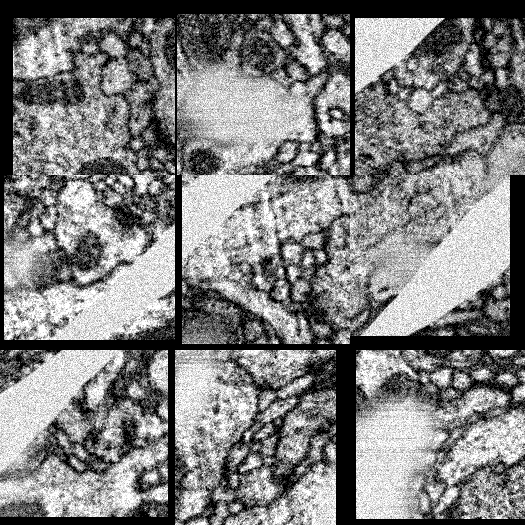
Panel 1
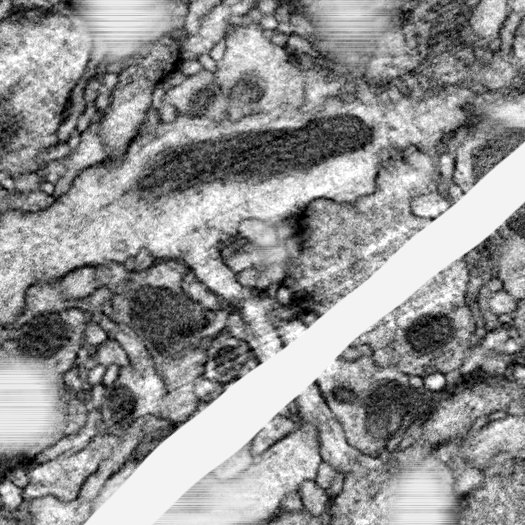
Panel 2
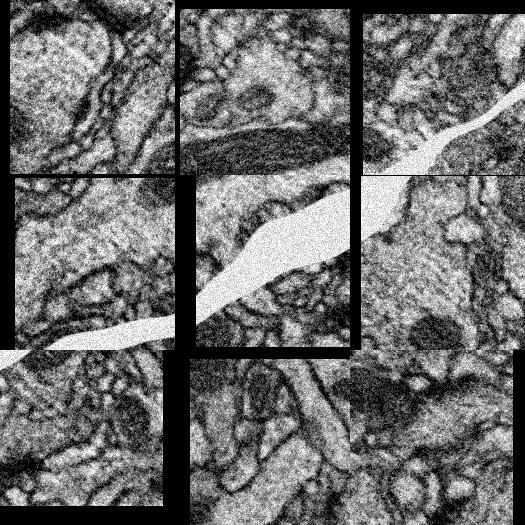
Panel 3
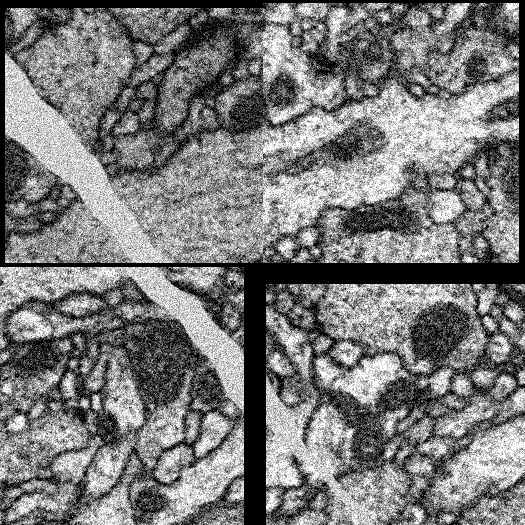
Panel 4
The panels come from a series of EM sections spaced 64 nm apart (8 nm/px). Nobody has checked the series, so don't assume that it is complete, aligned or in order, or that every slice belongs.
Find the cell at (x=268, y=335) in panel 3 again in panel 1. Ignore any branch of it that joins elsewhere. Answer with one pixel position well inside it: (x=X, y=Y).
(x=280, y=33)

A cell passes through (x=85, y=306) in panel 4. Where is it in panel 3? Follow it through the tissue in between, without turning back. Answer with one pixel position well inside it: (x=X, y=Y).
(x=100, y=289)

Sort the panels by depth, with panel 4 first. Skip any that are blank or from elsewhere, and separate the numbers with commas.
4, 1, 2, 3

